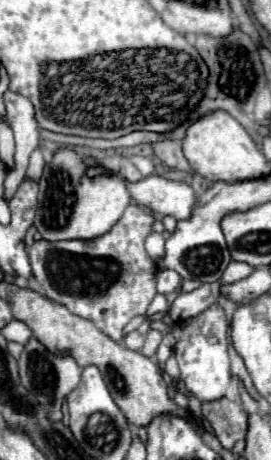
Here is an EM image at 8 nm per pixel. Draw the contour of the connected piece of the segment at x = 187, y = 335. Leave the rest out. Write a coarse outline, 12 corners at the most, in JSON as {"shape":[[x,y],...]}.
{"shape":[[220,304],[176,324],[182,382],[200,402],[232,374]]}

